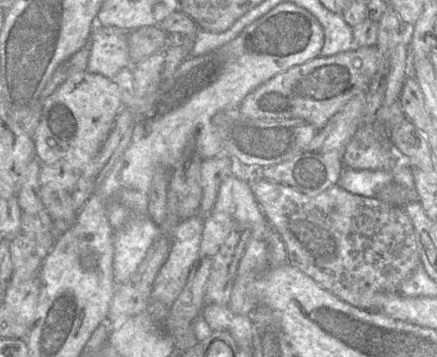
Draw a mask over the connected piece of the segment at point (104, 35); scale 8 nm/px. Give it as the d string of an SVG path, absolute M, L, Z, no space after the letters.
M95 25L91 34L87 71L111 79L121 69L131 66L127 33L115 26Z

